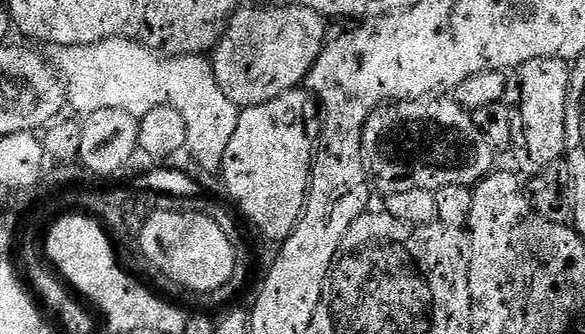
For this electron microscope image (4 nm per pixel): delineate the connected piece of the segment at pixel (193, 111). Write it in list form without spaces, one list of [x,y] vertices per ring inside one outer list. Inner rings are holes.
[[[128,35],[110,36],[98,43],[86,43],[84,45],[63,46],[55,44],[51,48],[50,61],[55,70],[61,75],[64,84],[64,97],[78,111],[77,114],[87,115],[102,108],[124,109],[139,119],[146,116],[152,108],[160,105],[170,105],[176,109],[183,109],[190,125],[190,140],[186,143],[194,143],[192,147],[204,147],[206,139],[202,133],[202,123],[206,119],[206,109],[212,107],[212,95],[220,95],[222,90],[214,77],[211,62],[198,55],[174,55],[165,56],[160,50],[144,45],[140,41],[128,38]]]

